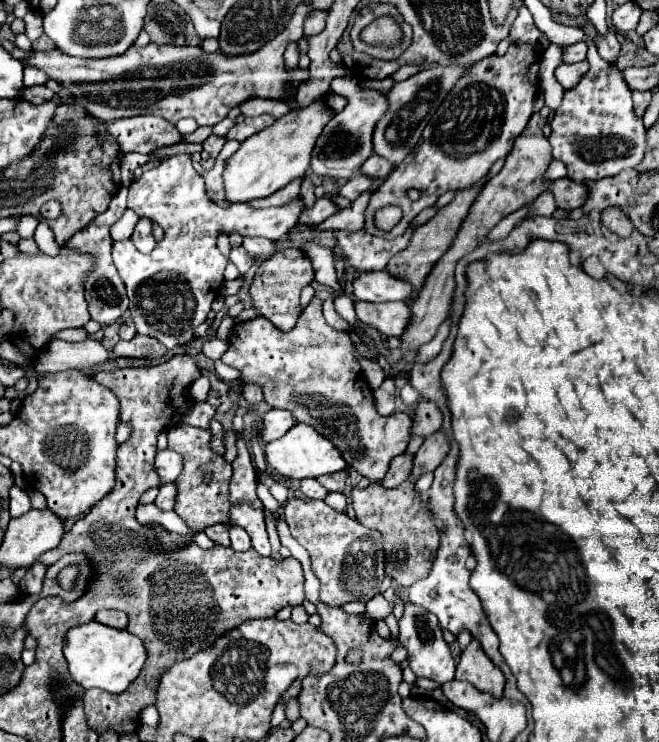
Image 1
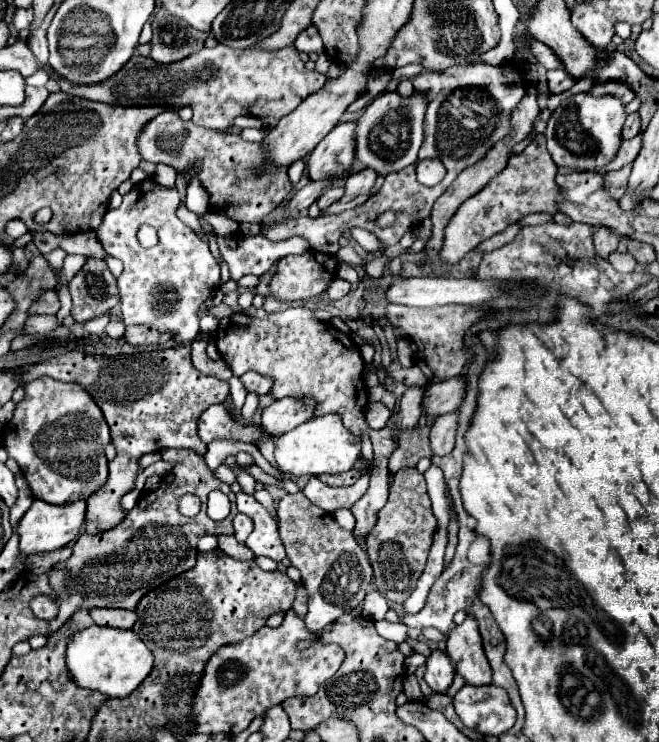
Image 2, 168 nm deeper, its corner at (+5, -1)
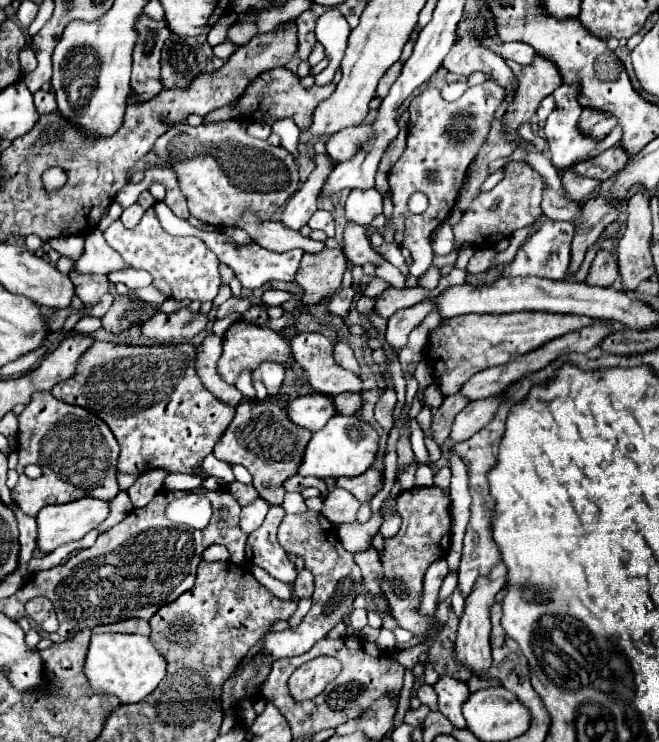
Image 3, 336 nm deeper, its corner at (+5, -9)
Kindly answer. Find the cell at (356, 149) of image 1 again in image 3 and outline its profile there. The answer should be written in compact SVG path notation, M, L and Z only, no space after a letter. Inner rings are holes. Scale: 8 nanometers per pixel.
M317 154L315 162L317 162L315 170L301 184L301 188L295 192L295 196L287 202L283 216L281 216L281 222L285 222L285 226L289 226L293 230L299 230L313 216L313 212L317 210L319 190L333 170L333 160L329 154Z

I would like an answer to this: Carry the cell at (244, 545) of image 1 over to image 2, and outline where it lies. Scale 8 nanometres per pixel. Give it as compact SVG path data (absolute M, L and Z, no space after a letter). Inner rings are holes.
M237 514L233 520L233 526L235 526L235 538L239 542L245 542L253 530L253 520L247 514Z

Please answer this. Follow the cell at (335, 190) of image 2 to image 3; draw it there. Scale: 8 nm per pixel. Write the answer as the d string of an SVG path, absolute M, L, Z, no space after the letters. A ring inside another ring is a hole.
M317 210L317 212L311 216L309 226L311 226L313 230L315 230L315 228L323 230L329 238L335 236L335 222L333 222L333 214L327 212L327 210Z

